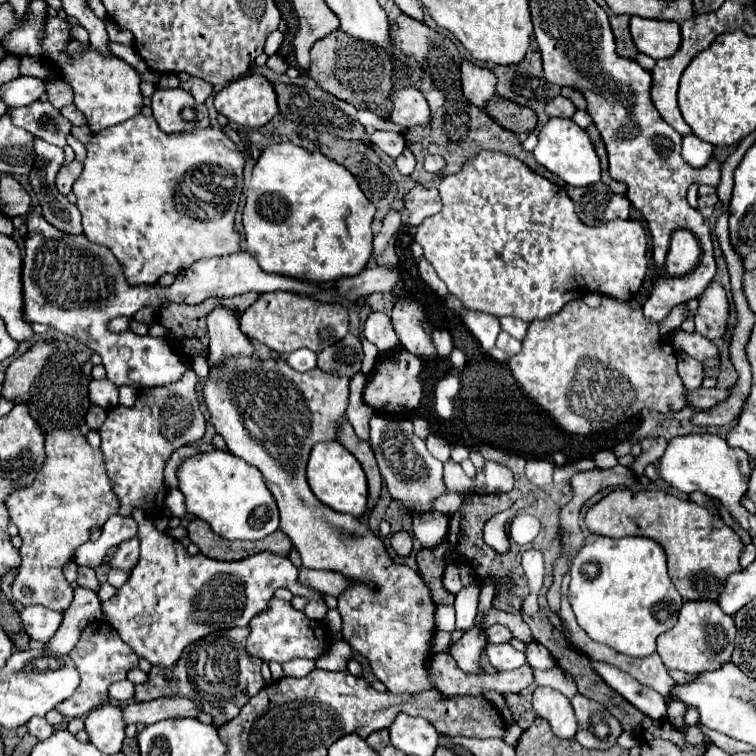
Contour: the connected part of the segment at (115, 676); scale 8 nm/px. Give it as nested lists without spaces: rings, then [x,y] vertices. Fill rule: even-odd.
[[[104,620],[90,622],[82,630],[76,646],[70,650],[68,656],[72,658],[72,662],[80,674],[80,686],[68,700],[64,700],[56,706],[56,710],[64,718],[84,718],[88,712],[102,706],[108,698],[108,686],[118,680],[124,680],[128,670],[138,666],[138,656],[126,644],[122,644],[120,636],[116,636],[116,632],[112,632],[112,626]]]

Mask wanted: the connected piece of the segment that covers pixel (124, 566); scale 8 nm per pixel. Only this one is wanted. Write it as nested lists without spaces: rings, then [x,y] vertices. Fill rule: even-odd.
[[[130,538],[130,540],[124,540],[112,558],[106,560],[106,566],[110,570],[118,568],[118,570],[124,570],[124,572],[130,572],[134,566],[136,566],[136,560],[138,560],[138,550],[140,550],[140,542],[138,538]]]

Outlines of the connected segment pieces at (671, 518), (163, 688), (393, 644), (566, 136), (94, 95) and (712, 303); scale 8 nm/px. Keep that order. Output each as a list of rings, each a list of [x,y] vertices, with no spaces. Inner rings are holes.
[[[614,490],[614,492],[610,492],[608,496],[604,496],[598,504],[594,504],[594,506],[586,512],[586,528],[588,528],[592,534],[598,534],[598,536],[608,536],[608,538],[644,536],[644,538],[650,538],[650,540],[658,542],[658,544],[664,548],[666,558],[668,558],[668,576],[672,578],[672,584],[676,586],[676,590],[680,592],[680,596],[682,596],[684,600],[716,600],[716,596],[720,594],[720,588],[724,588],[724,580],[726,580],[726,576],[728,576],[728,574],[732,574],[732,572],[742,570],[742,568],[740,568],[738,558],[740,558],[740,554],[742,554],[744,544],[738,540],[736,532],[734,532],[730,526],[726,526],[726,524],[722,522],[722,518],[712,516],[706,508],[702,508],[702,506],[698,506],[698,504],[694,504],[694,502],[686,502],[686,500],[680,500],[680,498],[676,498],[676,496],[664,494],[664,492],[650,492],[650,490],[646,490],[646,492],[636,492],[636,494],[632,494],[630,490]]]
[[[232,628],[214,632],[202,640],[192,642],[182,658],[176,662],[176,668],[156,668],[152,666],[146,684],[136,686],[136,700],[156,700],[162,696],[184,696],[196,702],[204,712],[212,716],[212,726],[220,728],[232,718],[238,716],[242,706],[264,688],[264,680],[260,674],[260,658],[248,656],[244,646],[250,628]]]
[[[226,356],[216,368],[208,372],[206,382],[202,384],[204,404],[210,414],[214,430],[226,440],[226,448],[244,458],[248,464],[256,466],[262,472],[262,478],[272,492],[278,510],[280,510],[280,530],[290,536],[294,548],[302,556],[306,568],[322,568],[344,572],[348,578],[364,580],[364,584],[352,584],[344,596],[338,596],[338,612],[342,614],[342,636],[350,642],[352,650],[368,658],[376,678],[386,684],[388,692],[424,692],[430,690],[428,680],[428,660],[430,660],[430,642],[434,638],[434,602],[430,598],[428,586],[422,576],[408,566],[394,564],[382,544],[382,540],[370,532],[368,524],[362,520],[340,514],[322,504],[310,490],[306,482],[306,460],[314,444],[336,440],[340,420],[346,416],[350,378],[328,374],[320,368],[308,372],[296,372],[284,360],[260,360],[256,356]],[[368,580],[376,580],[376,592]]]
[[[550,118],[548,124],[538,134],[538,144],[534,148],[536,160],[546,166],[552,174],[560,176],[570,186],[588,186],[600,180],[600,160],[588,138],[588,134],[568,118]]]
[[[48,16],[46,36],[44,36],[42,44],[44,44],[44,56],[48,60],[54,60],[60,68],[62,80],[72,84],[74,104],[90,122],[90,130],[94,134],[108,126],[124,122],[142,110],[144,102],[142,102],[142,94],[140,94],[140,74],[128,62],[120,60],[118,56],[104,58],[90,46],[80,54],[82,46],[70,36],[68,24],[60,16],[56,16],[56,18]]]
[[[712,282],[700,294],[700,308],[698,314],[694,316],[696,332],[700,332],[708,340],[724,338],[728,330],[728,314],[730,314],[728,296],[720,284]]]

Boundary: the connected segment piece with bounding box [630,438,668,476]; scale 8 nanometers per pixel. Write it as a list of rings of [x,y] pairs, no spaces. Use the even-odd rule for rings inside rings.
[[[644,438],[644,440],[640,442],[642,454],[640,454],[638,458],[634,458],[630,470],[632,470],[636,476],[642,476],[646,464],[654,464],[654,462],[658,462],[658,460],[662,458],[662,454],[664,454],[664,450],[666,450],[666,444],[668,444],[668,442],[666,442],[664,438]]]

